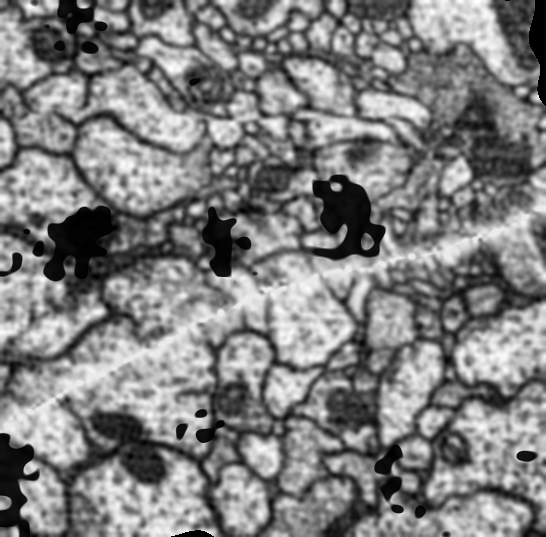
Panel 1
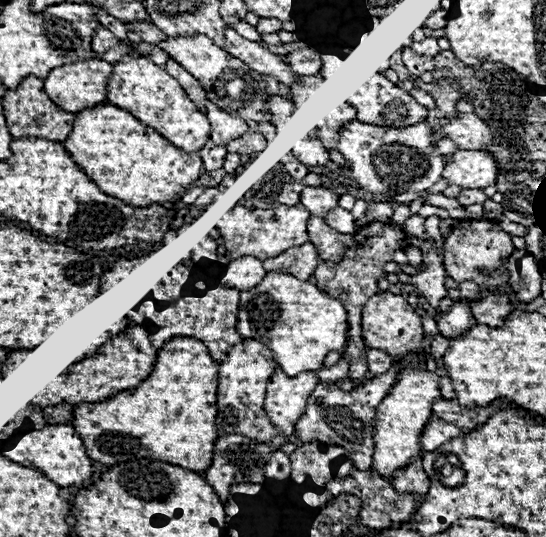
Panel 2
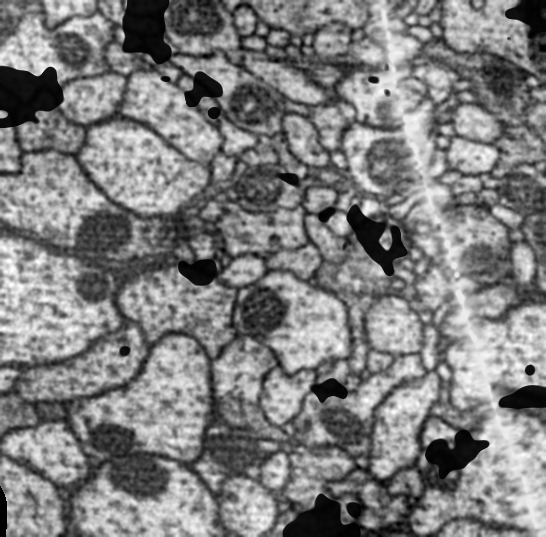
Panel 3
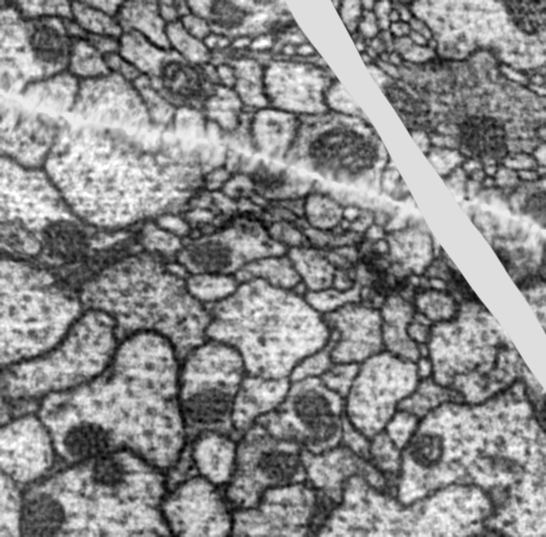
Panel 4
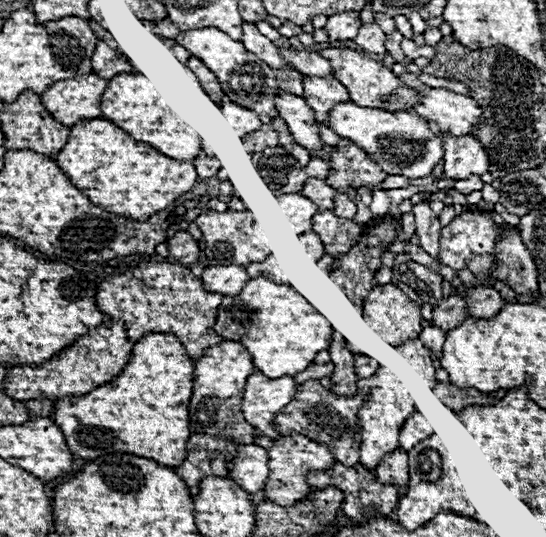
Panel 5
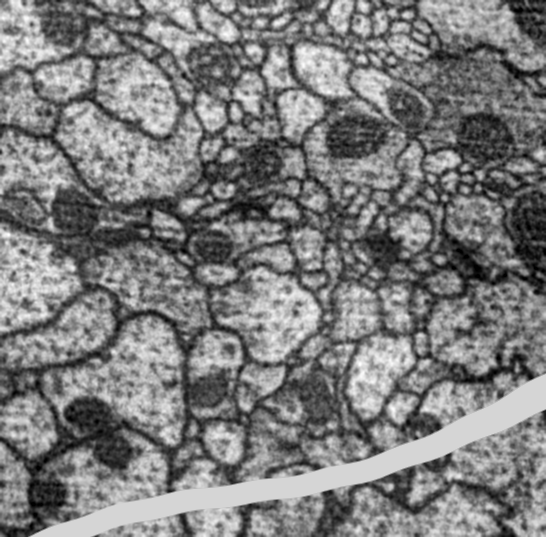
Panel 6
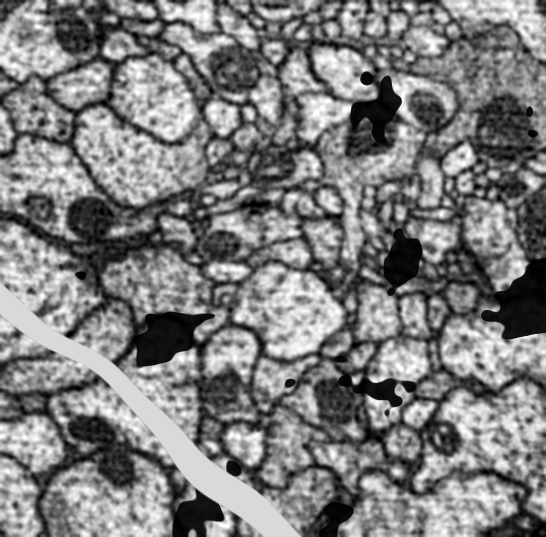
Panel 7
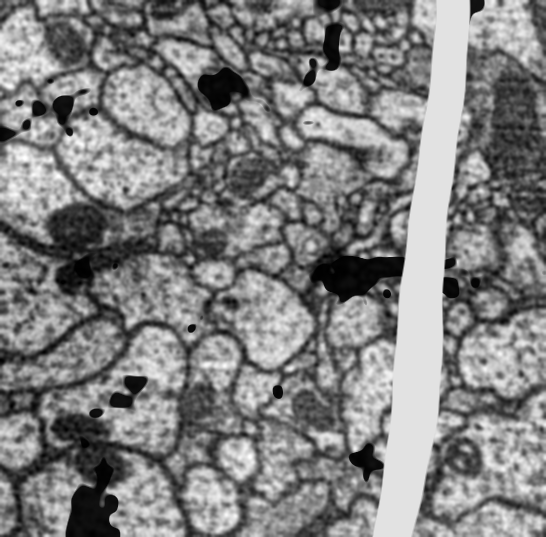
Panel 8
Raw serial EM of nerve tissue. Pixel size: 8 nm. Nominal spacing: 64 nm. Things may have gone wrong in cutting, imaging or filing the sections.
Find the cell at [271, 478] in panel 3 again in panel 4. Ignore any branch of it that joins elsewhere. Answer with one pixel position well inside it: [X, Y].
[216, 456]

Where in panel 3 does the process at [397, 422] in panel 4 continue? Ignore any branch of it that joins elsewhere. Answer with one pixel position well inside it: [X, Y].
[437, 433]

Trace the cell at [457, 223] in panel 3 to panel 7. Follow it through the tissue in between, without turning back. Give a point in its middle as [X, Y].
[434, 239]

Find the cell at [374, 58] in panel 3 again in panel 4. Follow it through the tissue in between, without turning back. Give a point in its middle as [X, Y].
[369, 27]

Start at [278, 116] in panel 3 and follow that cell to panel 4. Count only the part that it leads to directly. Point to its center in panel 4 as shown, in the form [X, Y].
[173, 77]

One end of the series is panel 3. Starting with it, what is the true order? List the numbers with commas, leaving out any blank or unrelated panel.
3, 2, 5, 8, 1, 7, 6, 4

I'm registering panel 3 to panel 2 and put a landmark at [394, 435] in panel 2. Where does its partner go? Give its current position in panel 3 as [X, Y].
[389, 435]

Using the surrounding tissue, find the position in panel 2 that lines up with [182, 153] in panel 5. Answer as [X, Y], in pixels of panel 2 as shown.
[187, 141]

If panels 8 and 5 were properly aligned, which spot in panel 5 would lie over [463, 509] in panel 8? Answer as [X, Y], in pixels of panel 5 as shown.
[424, 513]

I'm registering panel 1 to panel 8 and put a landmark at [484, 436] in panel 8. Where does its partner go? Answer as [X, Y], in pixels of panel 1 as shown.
[475, 432]

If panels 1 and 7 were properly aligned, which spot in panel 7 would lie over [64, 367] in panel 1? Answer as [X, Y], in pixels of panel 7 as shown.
[53, 366]

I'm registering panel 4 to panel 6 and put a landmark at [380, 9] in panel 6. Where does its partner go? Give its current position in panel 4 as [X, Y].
[383, 10]

